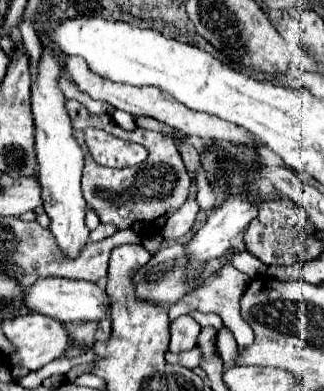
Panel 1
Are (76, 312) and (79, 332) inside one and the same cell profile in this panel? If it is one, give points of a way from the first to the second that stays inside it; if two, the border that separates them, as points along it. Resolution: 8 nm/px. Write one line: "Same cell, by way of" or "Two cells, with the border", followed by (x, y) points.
Two cells, with the border (62, 322), (82, 323), (84, 320), (97, 320), (98, 322)

